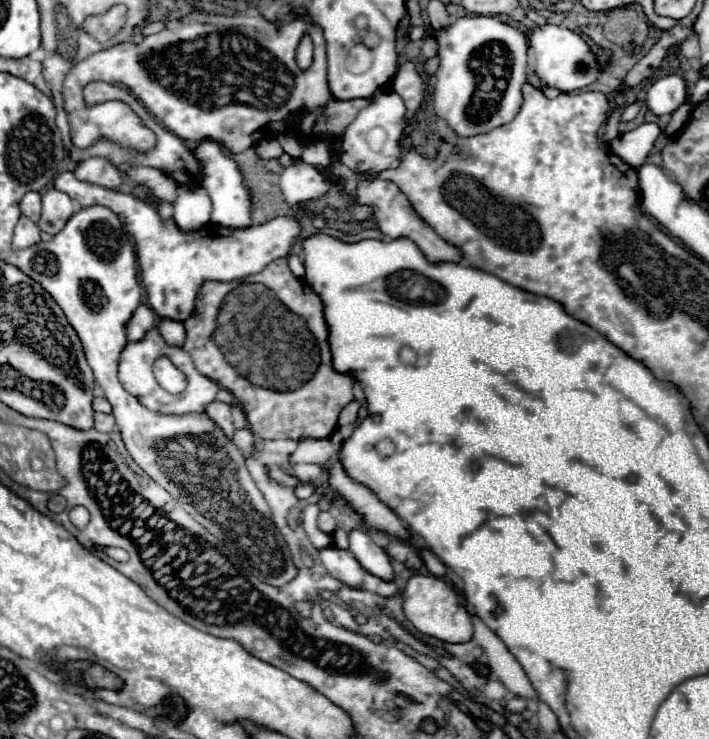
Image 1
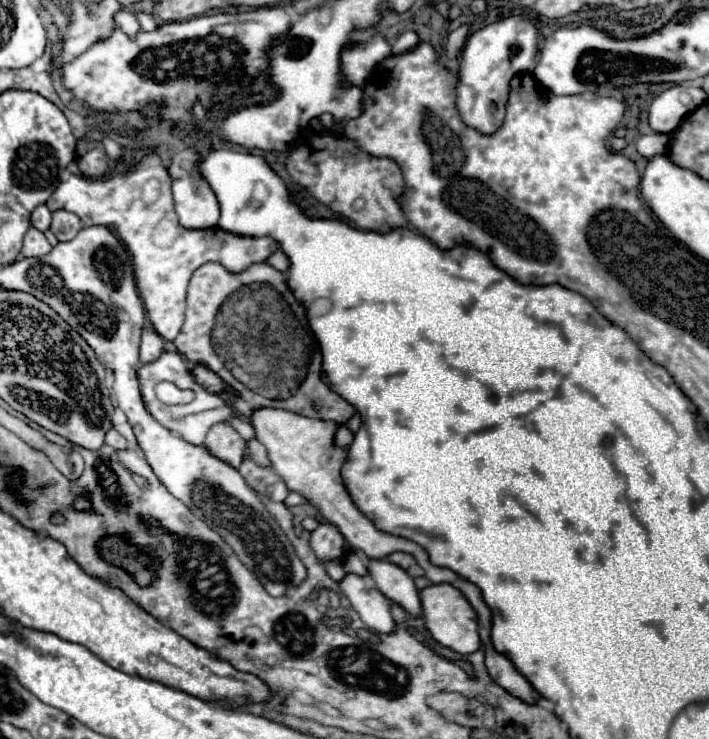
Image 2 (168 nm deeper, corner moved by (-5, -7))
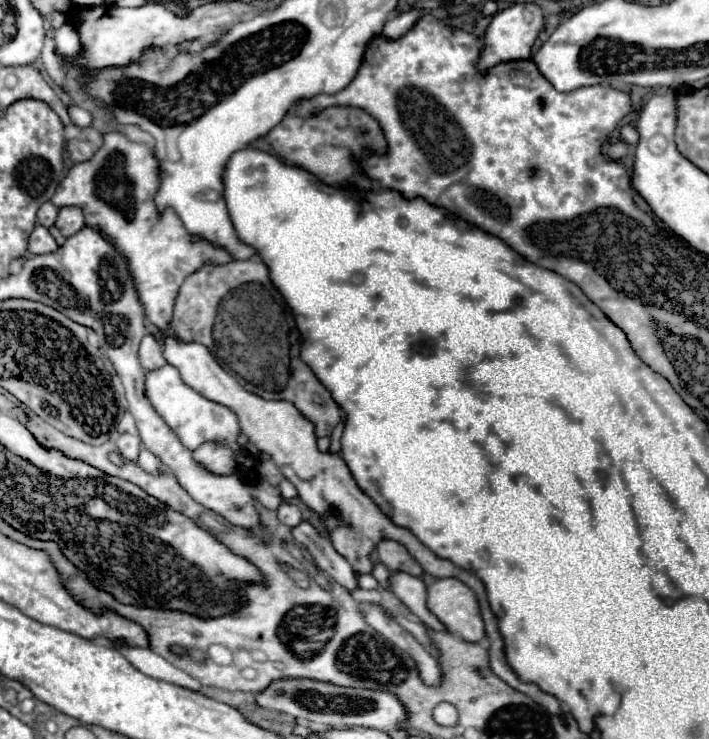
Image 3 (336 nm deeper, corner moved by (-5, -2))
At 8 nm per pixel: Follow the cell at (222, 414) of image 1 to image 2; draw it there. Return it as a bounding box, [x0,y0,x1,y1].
[203,424,245,468]

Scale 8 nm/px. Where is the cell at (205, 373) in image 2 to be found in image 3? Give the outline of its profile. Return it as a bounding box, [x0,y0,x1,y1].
[163,335,563,715]

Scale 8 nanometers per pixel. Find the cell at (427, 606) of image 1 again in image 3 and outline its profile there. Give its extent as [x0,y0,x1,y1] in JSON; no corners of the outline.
[427,579,485,643]

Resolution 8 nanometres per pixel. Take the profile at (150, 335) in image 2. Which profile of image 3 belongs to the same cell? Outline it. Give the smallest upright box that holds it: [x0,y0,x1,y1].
[139,335,167,371]

